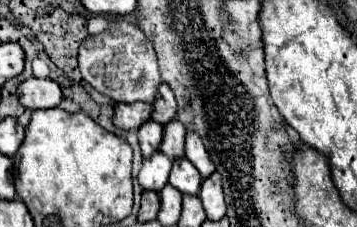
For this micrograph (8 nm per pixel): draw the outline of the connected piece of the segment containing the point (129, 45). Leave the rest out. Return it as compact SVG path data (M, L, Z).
M111 21L103 33L89 35L79 45L79 71L93 89L117 103L153 103L161 81L151 41L137 25L127 21Z

